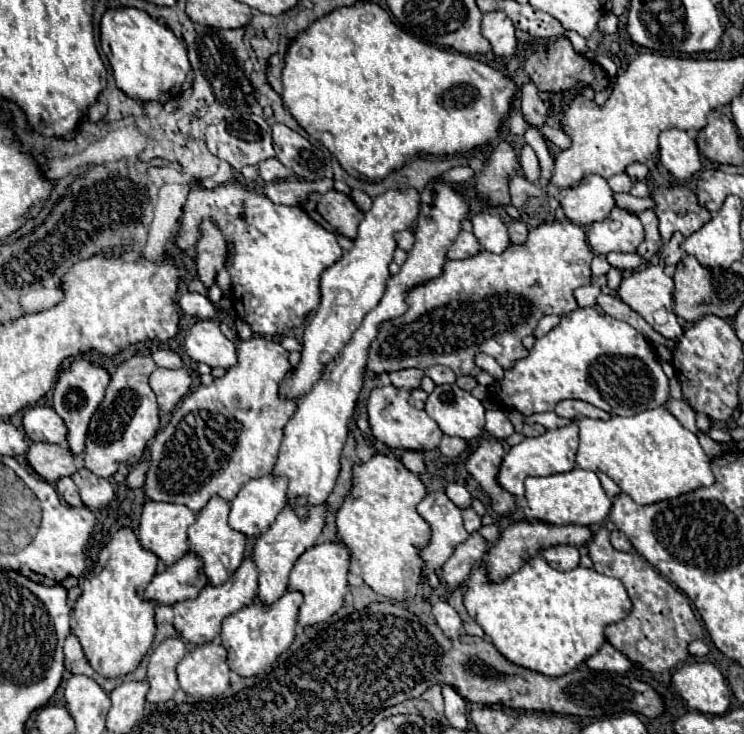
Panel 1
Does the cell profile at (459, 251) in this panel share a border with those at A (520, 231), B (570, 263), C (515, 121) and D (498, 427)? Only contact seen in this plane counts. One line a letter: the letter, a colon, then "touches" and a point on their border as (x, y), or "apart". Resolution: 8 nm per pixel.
A: apart
B: touches (466, 257)
C: apart
D: apart

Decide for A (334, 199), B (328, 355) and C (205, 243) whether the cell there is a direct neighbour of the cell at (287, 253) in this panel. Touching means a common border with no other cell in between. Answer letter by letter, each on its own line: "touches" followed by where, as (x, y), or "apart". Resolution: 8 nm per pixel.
A: touches (317, 222)
B: touches (319, 288)
C: touches (201, 233)

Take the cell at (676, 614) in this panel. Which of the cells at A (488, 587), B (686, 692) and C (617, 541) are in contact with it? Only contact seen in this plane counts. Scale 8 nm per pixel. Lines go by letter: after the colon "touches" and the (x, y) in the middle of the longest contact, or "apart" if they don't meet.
A: touches (628, 598)
B: touches (681, 664)
C: touches (616, 548)

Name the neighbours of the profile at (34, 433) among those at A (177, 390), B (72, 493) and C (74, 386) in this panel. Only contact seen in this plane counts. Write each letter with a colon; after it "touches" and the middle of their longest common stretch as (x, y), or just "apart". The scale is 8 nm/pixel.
A: apart
B: apart
C: touches (62, 420)

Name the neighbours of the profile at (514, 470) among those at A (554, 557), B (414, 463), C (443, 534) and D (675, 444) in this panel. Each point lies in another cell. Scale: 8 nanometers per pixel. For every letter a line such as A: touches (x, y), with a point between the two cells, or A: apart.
A: apart
B: apart
C: apart
D: touches (577, 441)

